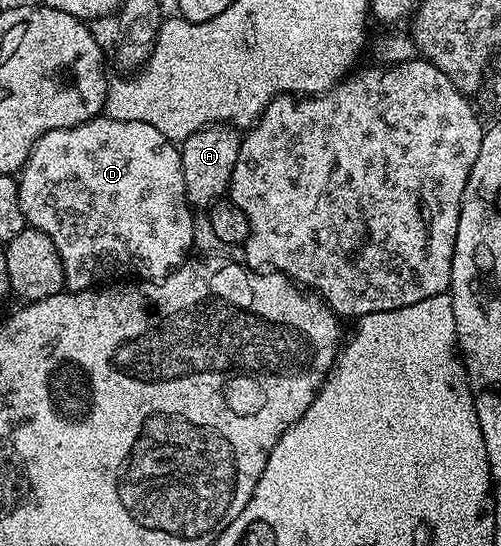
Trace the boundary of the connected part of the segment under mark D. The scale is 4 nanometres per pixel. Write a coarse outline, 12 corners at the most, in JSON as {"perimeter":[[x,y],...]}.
{"perimeter":[[102,114],[17,173],[66,288],[157,282],[194,244],[182,153]]}

